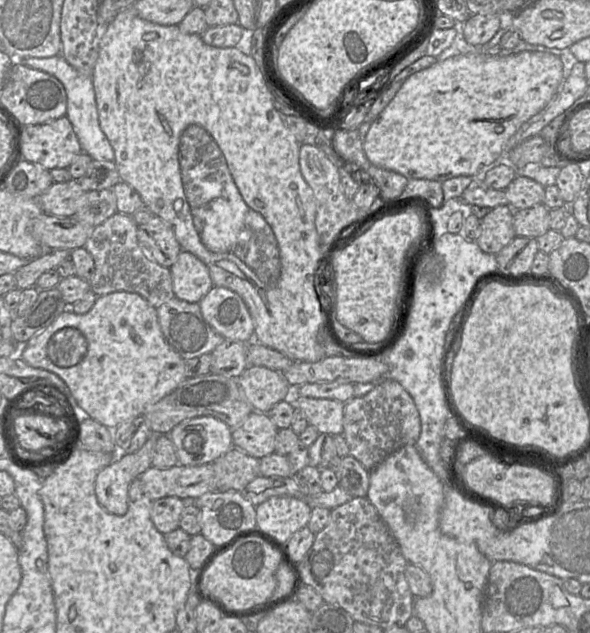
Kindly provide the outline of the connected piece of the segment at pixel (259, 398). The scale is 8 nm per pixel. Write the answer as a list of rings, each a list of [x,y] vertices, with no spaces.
[[[248,366],[238,376],[238,382],[254,411],[261,413],[268,413],[278,402],[289,399],[293,393],[293,388],[281,372],[263,366]]]

